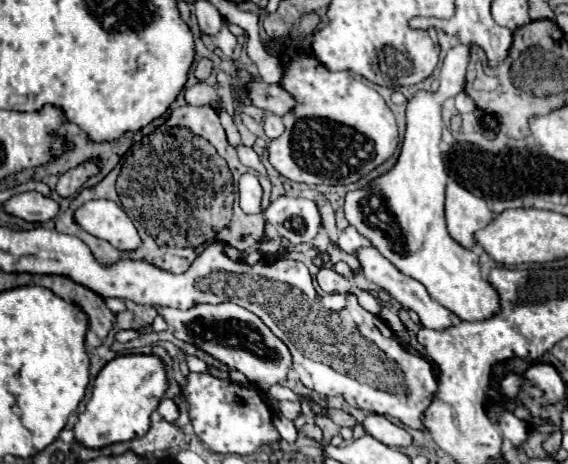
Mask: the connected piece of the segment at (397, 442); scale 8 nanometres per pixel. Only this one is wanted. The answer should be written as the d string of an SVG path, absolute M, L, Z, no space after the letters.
M368 415L364 421L366 433L376 437L388 447L408 447L412 443L412 437L406 430L400 429L390 422L384 415Z

